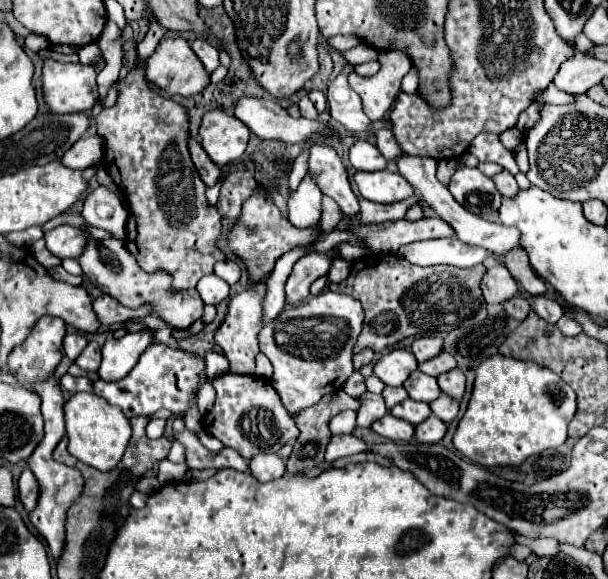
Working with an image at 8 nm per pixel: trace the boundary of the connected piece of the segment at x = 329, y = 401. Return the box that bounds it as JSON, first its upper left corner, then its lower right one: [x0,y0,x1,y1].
[287,390,361,474]

